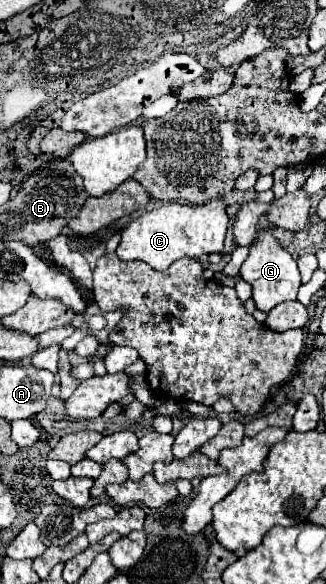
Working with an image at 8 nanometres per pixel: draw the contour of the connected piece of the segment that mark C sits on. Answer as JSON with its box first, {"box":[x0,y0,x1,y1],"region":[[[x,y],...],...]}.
{"box":[116,199,228,271],"region":[[[212,199],[204,205],[178,205],[168,203],[158,209],[146,211],[142,217],[132,221],[124,231],[116,255],[120,261],[144,261],[156,271],[168,269],[176,259],[200,257],[206,253],[222,251],[218,243],[224,243],[228,225],[224,199]]]}

